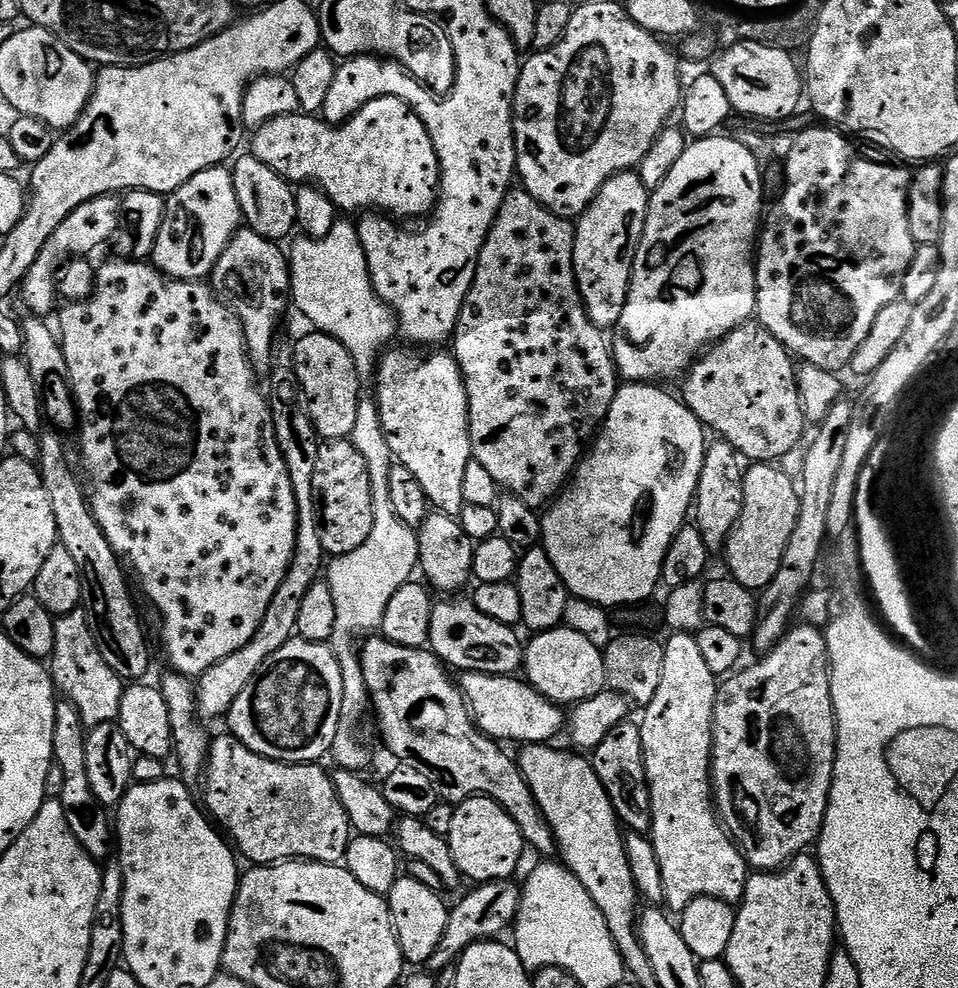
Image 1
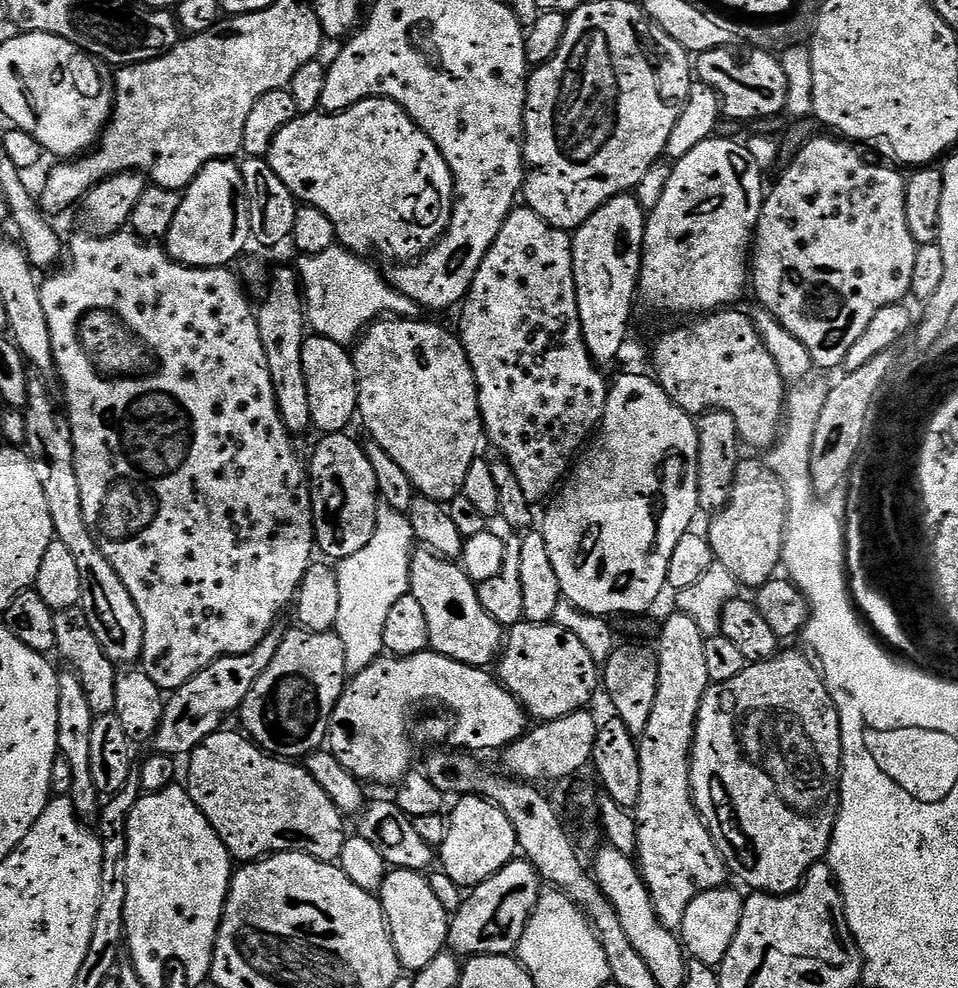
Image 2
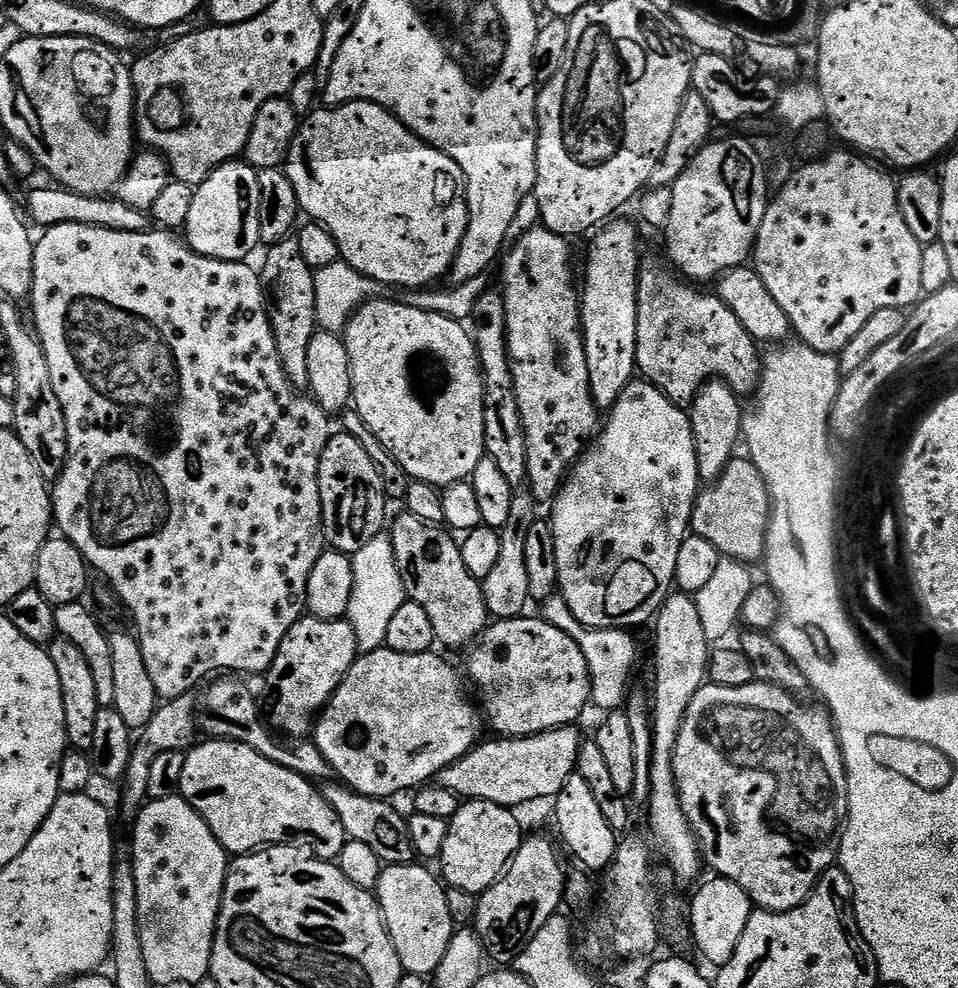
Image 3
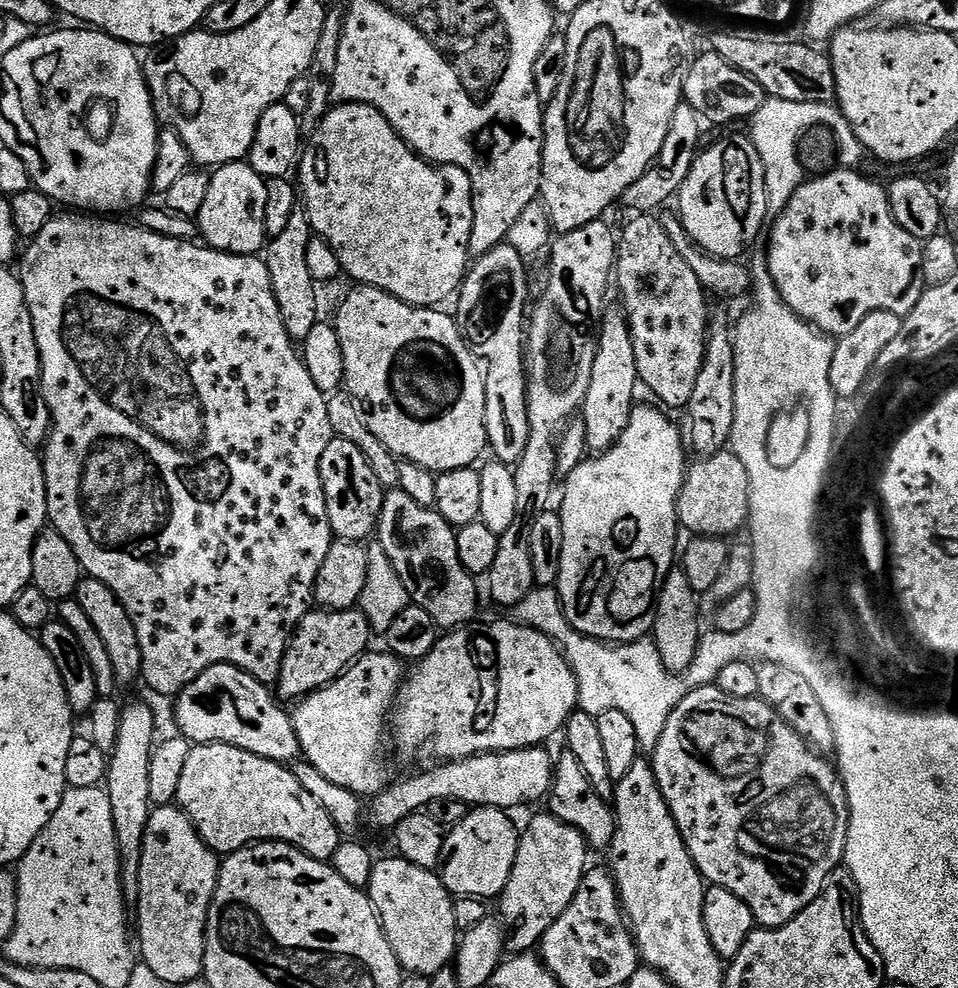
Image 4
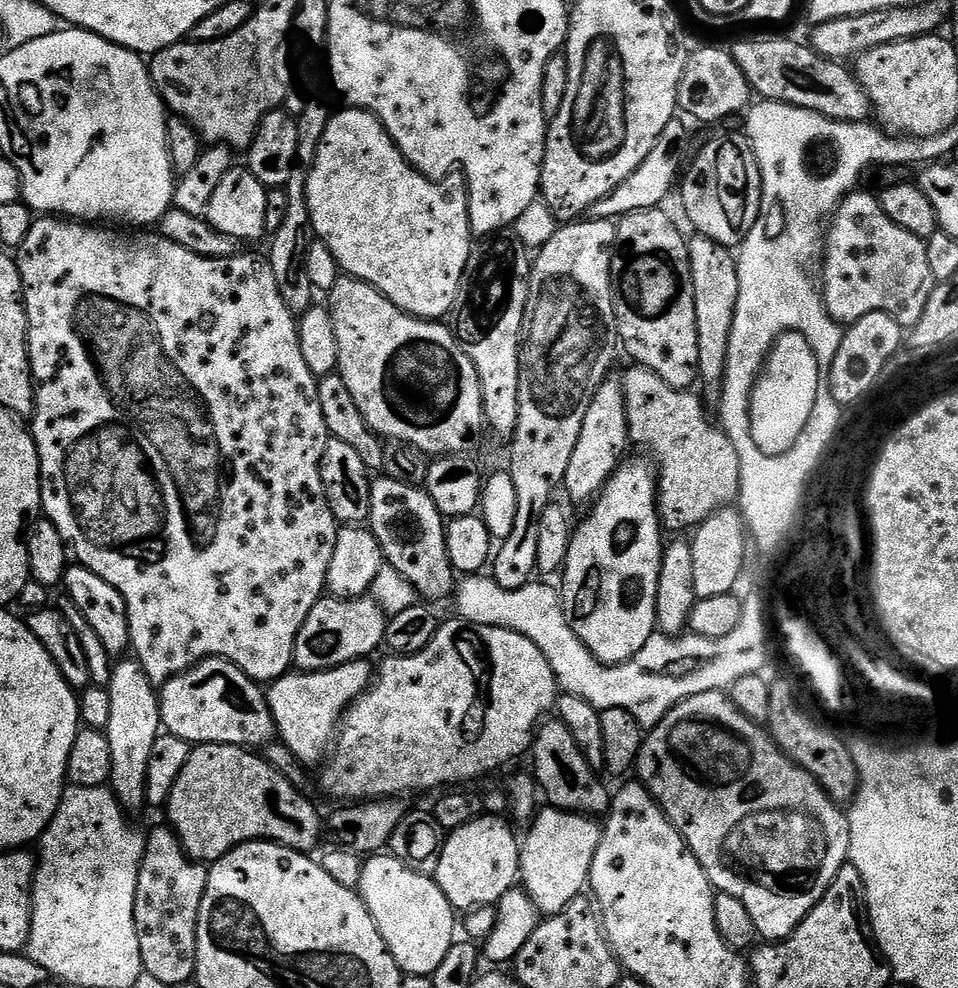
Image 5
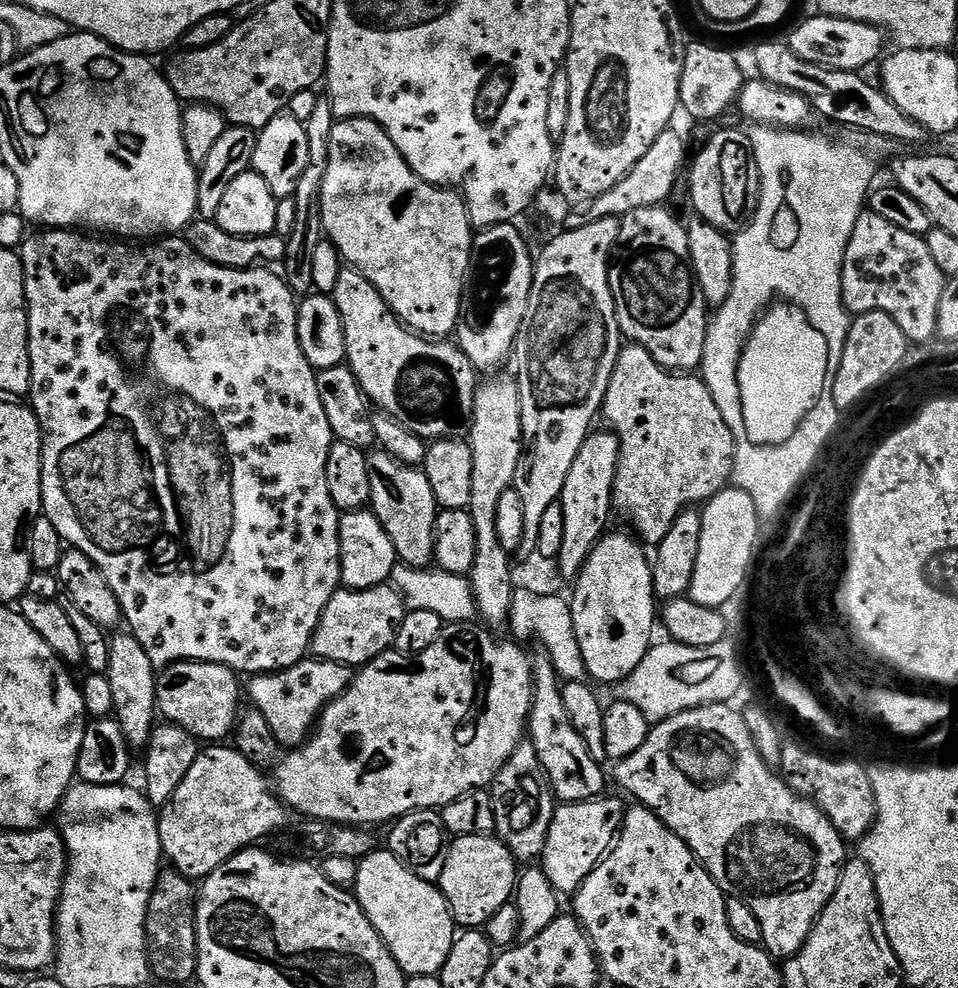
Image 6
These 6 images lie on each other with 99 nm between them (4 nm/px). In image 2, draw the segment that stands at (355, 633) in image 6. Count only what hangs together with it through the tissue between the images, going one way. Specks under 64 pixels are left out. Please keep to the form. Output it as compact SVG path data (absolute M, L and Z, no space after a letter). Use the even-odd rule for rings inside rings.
M285 631L282 646L278 646L278 654L274 654L274 662L270 662L270 666L266 666L262 673L262 678L254 682L254 690L246 694L238 713L238 719L244 723L243 731L252 743L277 758L306 758L325 747L334 706L338 706L349 675L346 670L346 650L342 650L342 638L338 638L335 631L295 631Z

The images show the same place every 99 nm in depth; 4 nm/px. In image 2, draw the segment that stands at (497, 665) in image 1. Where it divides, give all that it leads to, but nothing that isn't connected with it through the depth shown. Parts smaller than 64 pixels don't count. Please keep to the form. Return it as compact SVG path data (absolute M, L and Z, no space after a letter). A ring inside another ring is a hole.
M413 551L408 587L410 595L418 598L422 610L426 610L431 651L475 668L488 668L497 663L506 643L505 629L494 622L486 610L482 610L482 602L478 602L476 593L477 585L473 584L459 563L436 552Z

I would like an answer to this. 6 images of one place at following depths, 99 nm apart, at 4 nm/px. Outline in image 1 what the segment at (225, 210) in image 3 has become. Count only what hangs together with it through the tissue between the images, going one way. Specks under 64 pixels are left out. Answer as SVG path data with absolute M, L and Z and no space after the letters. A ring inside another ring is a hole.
M227 167L207 168L190 182L178 186L164 201L164 217L158 238L150 253L151 263L173 280L203 281L211 277L214 266L232 236L242 227L234 178Z

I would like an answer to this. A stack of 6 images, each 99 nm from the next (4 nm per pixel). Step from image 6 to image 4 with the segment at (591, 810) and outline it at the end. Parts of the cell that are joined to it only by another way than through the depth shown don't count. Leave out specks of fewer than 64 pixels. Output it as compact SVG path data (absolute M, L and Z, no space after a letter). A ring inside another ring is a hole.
M536 816L529 822L528 829L520 832L518 854L514 858L510 882L506 882L498 897L498 916L508 931L506 948L509 953L524 954L539 945L546 930L550 930L562 910L570 906L584 873L590 867L588 855L588 843L581 838L580 832L557 816Z

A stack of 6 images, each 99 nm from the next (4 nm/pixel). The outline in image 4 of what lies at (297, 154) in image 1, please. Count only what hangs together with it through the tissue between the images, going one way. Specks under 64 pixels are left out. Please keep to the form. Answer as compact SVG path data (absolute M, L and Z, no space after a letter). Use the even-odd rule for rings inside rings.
M336 104L329 108L328 113L320 120L320 125L311 132L303 145L298 165L298 192L302 197L303 207L308 214L308 221L312 224L313 233L324 240L338 254L338 262L345 273L356 279L355 283L369 288L381 288L394 298L412 304L416 308L436 308L443 300L451 301L460 291L464 277L468 275L470 267L470 234L474 226L474 206L472 205L472 183L470 178L460 168L453 164L437 166L418 156L405 140L396 133L394 126L382 118L378 110L369 104Z

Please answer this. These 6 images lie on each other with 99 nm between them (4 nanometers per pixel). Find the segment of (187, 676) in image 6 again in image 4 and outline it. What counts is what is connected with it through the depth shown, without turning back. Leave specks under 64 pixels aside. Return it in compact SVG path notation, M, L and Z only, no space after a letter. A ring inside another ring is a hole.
M229 664L210 666L175 697L179 735L193 745L229 744L238 750L258 754L258 758L291 765L302 756L298 734L291 715L283 712L276 705L277 697L268 692L271 692L269 685L255 680L240 668Z

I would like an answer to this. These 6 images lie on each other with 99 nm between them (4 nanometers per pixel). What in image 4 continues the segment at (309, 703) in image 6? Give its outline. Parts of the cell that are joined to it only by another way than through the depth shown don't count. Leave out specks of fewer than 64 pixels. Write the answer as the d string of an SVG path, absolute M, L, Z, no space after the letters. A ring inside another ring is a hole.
M369 650L354 661L351 666L345 668L341 672L340 677L326 685L325 688L320 688L316 692L311 692L309 696L303 697L295 705L296 709L291 709L290 715L292 718L292 725L294 730L298 734L298 742L300 743L300 751L303 759L307 760L310 766L314 766L314 770L318 770L318 774L322 774L322 778L326 778L330 782L334 782L334 786L342 786L343 788L349 788L351 792L355 792L357 796L361 798L373 798L383 791L388 785L392 784L394 775L392 775L392 764L388 761L388 748L390 752L390 744L384 741L384 735L389 735L390 728L384 725L384 719L389 719L390 713L393 711L394 705L397 703L400 689L406 679L406 664L401 660L399 656L393 656L391 652L387 650L381 650L381 652L375 652L375 650Z

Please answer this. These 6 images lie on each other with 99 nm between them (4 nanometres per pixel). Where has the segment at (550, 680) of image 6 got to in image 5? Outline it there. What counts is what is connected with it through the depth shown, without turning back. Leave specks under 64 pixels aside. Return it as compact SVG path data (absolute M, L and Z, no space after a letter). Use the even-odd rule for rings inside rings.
M548 718L537 727L534 733L534 743L530 749L533 756L532 764L536 767L534 779L549 805L560 808L564 812L578 812L593 818L600 818L607 813L612 805L613 793L607 792L596 781L597 773L588 764L588 759L582 754L578 742L574 742L574 734L566 730L559 718Z

